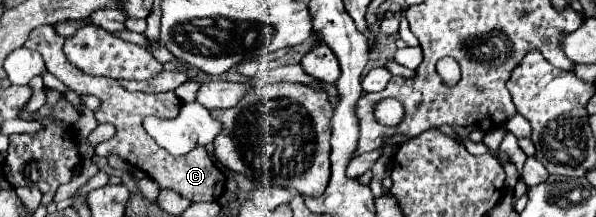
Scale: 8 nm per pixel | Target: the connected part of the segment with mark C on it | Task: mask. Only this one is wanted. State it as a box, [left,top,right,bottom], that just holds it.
[24,25,226,201]

